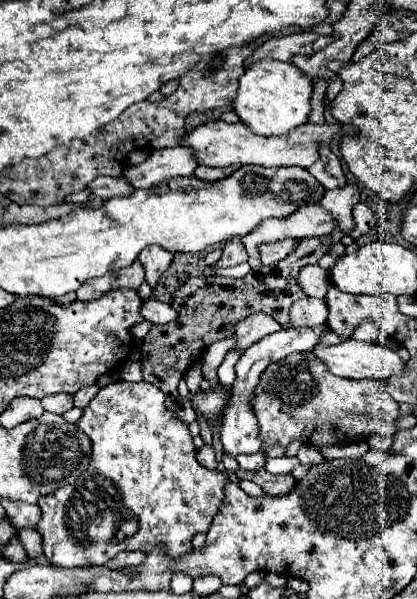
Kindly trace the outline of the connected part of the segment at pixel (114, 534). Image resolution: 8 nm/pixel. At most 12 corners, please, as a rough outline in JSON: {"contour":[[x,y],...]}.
{"contour":[[149,382],[77,426],[89,470],[37,502],[55,566],[207,534],[229,478]]}

